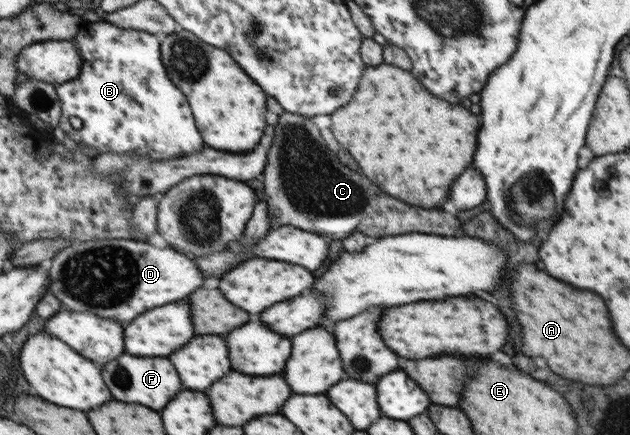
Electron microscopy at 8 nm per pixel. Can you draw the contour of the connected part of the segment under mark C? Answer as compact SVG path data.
M287 111L281 113L275 126L275 140L267 153L262 177L269 212L275 216L275 226L291 224L301 230L313 228L317 230L315 234L331 234L324 236L331 240L349 237L355 231L369 236L370 240L407 233L455 236L463 226L457 218L464 216L409 206L409 203L403 204L397 198L387 196L363 174L349 170L337 160L325 145L314 118Z

